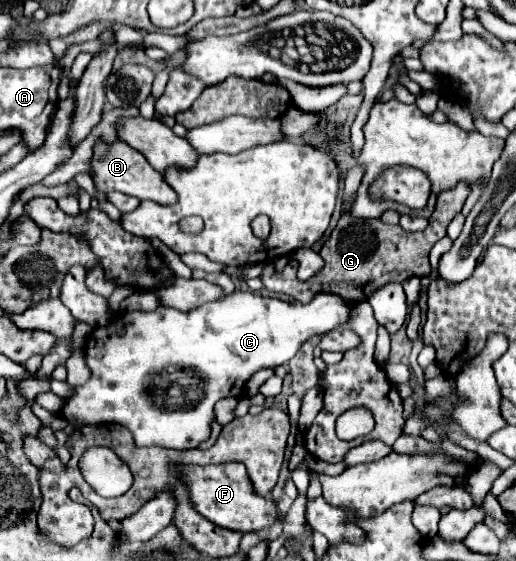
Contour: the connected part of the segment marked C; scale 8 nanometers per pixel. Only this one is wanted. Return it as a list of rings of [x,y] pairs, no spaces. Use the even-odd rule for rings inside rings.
[[[232,292],[230,296],[206,302],[188,312],[174,312],[174,308],[160,306],[154,312],[118,314],[110,326],[92,330],[84,346],[90,380],[76,386],[74,396],[66,398],[62,418],[74,428],[84,424],[116,422],[132,432],[136,446],[164,446],[176,450],[196,448],[210,436],[214,404],[220,398],[238,398],[246,380],[256,370],[286,364],[312,336],[322,336],[324,332],[348,324],[354,306],[356,302],[340,300],[340,296],[330,292],[316,294],[308,304],[284,302],[280,298],[268,298],[254,292]]]

